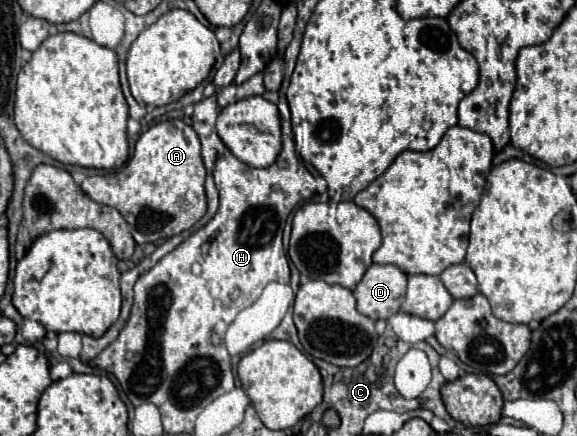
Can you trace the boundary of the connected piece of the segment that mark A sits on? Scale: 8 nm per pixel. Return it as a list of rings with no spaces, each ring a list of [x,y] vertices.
[[[181,119],[161,121],[153,127],[149,127],[145,133],[141,133],[133,157],[127,165],[123,165],[115,173],[105,173],[87,177],[81,183],[81,189],[85,195],[89,195],[93,201],[101,205],[115,207],[123,219],[129,223],[133,239],[143,243],[157,243],[159,239],[167,239],[173,235],[179,235],[185,229],[191,229],[207,211],[207,199],[205,199],[205,167],[201,159],[201,143],[197,133],[191,129],[191,125],[183,123]]]

